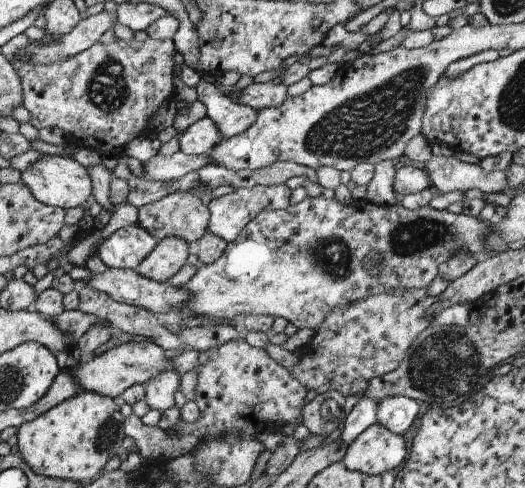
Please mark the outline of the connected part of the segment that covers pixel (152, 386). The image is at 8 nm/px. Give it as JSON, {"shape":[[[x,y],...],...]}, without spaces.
{"shape":[[[165,370],[146,381],[144,399],[151,410],[163,412],[174,407],[174,395],[179,389],[179,374],[173,370]]]}

